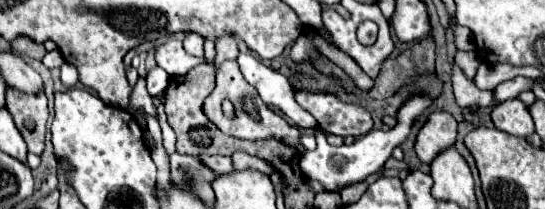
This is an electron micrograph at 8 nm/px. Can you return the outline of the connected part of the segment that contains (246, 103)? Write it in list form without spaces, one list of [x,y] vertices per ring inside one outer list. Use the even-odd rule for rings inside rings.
[[[223,62],[219,66],[215,66],[215,74],[217,74],[217,86],[215,90],[207,96],[207,104],[203,106],[207,118],[225,134],[237,136],[237,138],[247,138],[247,140],[261,140],[265,138],[277,138],[277,140],[287,140],[287,144],[297,146],[301,150],[301,154],[305,152],[305,148],[299,144],[299,128],[291,126],[285,118],[281,118],[277,112],[273,112],[257,94],[257,90],[247,84],[247,80],[243,78],[243,74],[239,72],[239,66],[235,62]],[[231,100],[235,106],[235,118],[227,118],[221,112],[221,102]]]

